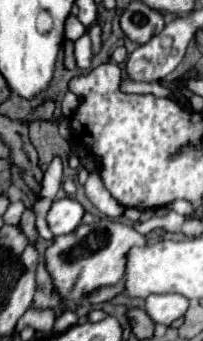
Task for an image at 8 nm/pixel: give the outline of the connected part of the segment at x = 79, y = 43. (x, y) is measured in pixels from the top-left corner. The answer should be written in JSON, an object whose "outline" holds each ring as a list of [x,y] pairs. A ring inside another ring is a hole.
{"outline":[[[88,32],[76,40],[74,44],[74,54],[76,54],[76,66],[82,68],[82,70],[88,70],[90,68],[90,60],[92,60],[92,50],[90,50],[90,38],[88,38]]]}

